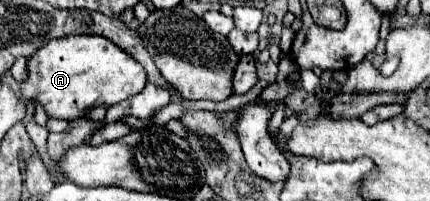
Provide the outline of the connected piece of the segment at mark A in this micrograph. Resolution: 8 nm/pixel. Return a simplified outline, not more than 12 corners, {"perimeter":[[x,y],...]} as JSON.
{"perimeter":[[101,36],[47,42],[19,82],[49,118],[139,94],[143,66]]}

